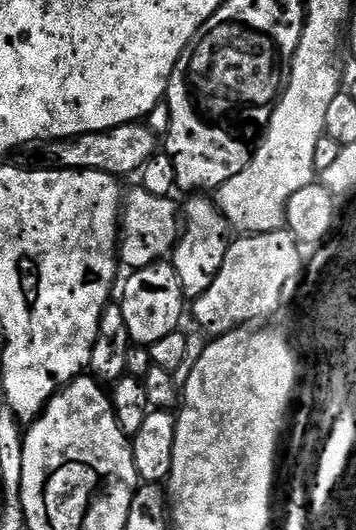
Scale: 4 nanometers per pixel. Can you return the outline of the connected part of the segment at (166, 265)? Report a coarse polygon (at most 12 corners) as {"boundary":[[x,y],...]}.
{"boundary":[[171,260],[131,270],[118,303],[133,346],[177,332],[186,317]]}

